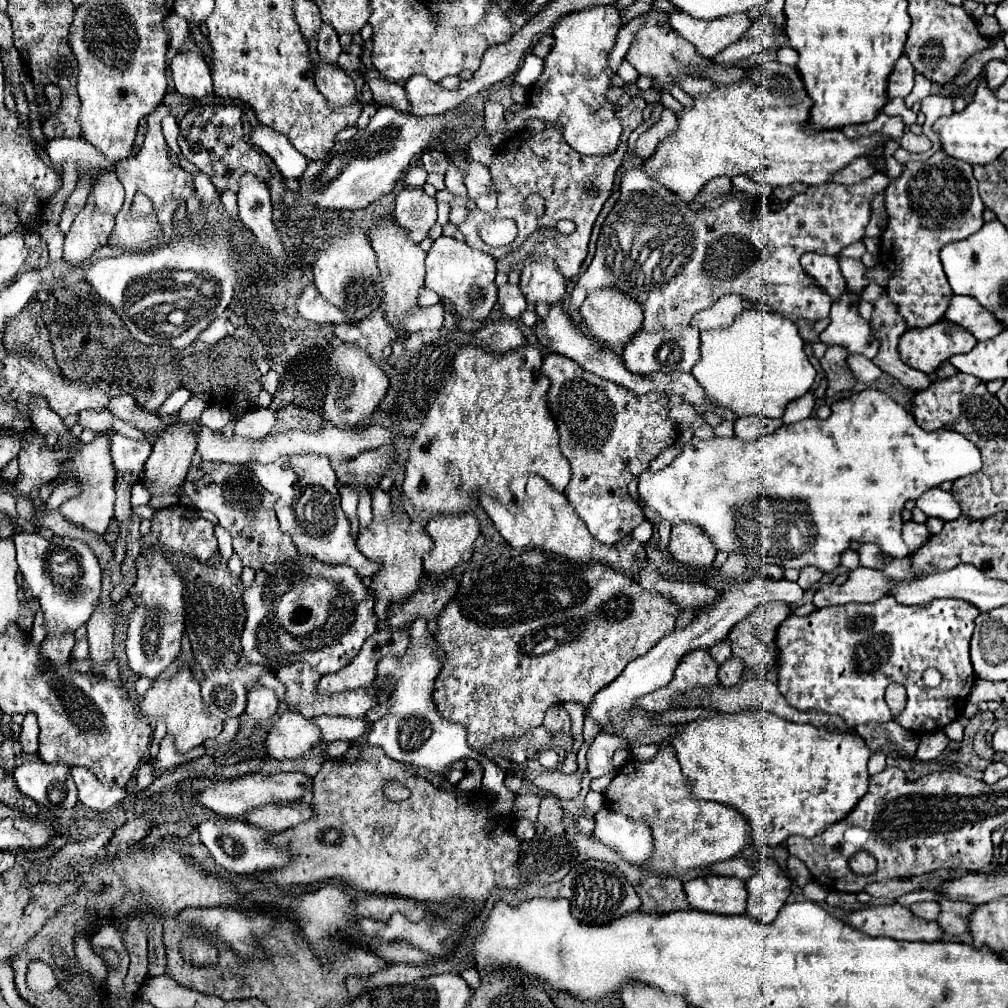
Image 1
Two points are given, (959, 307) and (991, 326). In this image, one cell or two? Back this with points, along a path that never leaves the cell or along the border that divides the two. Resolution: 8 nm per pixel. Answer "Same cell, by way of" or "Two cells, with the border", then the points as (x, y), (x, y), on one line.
Same cell, by way of (978, 322), (991, 322)

